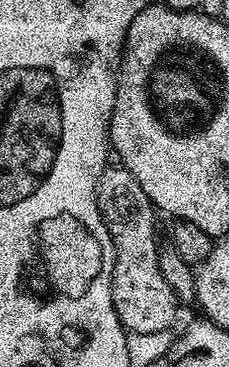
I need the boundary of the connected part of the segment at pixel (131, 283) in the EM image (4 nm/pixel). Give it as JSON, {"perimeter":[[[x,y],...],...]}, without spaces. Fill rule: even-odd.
{"perimeter":[[[105,167],[96,184],[96,202],[114,245],[116,258],[112,272],[111,301],[115,304],[118,319],[128,333],[171,330],[178,302],[159,270],[161,250],[156,247],[158,213],[151,199],[128,169]]]}

